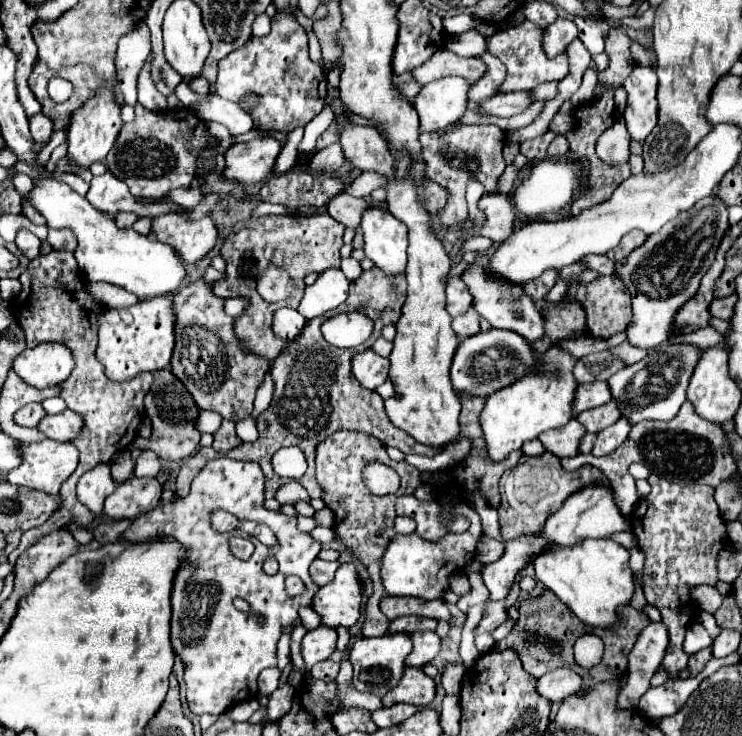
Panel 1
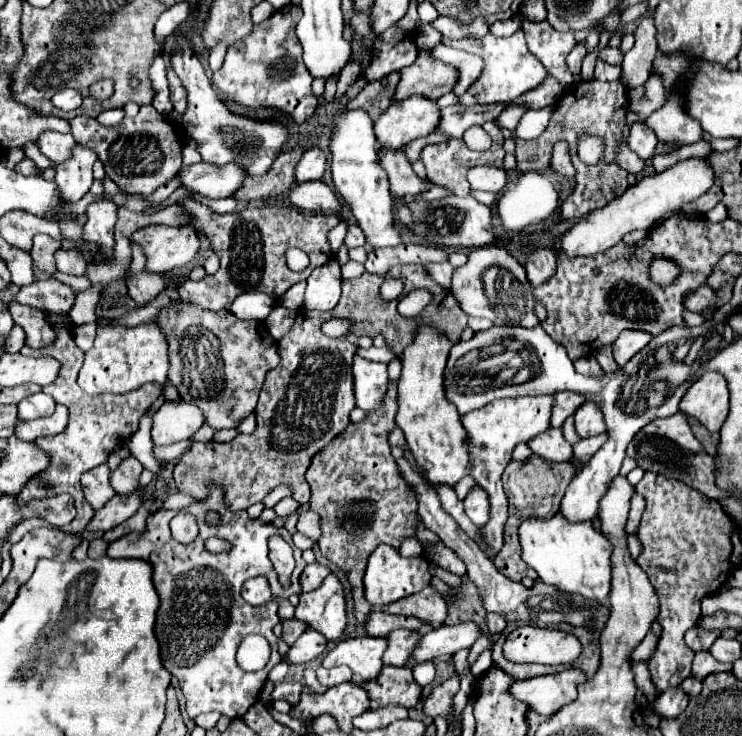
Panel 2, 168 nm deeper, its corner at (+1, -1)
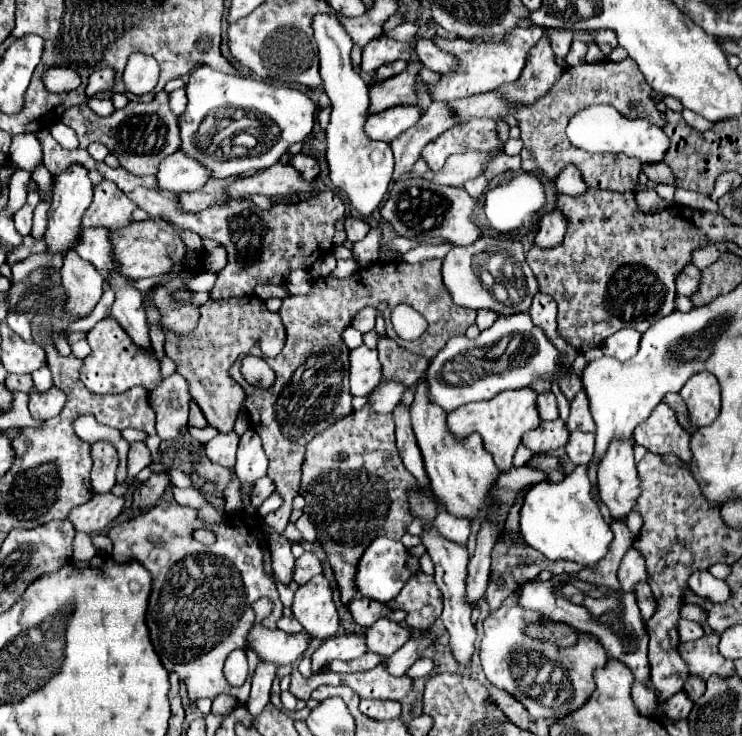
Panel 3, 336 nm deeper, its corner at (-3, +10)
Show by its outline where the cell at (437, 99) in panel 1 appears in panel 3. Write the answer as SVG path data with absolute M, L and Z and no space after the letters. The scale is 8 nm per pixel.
M418 104L386 108L384 112L368 116L366 134L372 140L392 142L396 136L400 136L402 132L412 128L412 124L416 124L416 120L420 120L422 114L424 114L424 110Z

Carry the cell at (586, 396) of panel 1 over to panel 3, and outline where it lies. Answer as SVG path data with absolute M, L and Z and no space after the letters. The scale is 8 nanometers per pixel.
M544 392L538 394L538 412L542 420L556 420L558 418L558 404L556 404L556 396L554 392Z

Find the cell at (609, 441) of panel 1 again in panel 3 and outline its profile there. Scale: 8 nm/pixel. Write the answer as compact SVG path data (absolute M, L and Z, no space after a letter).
M572 432L566 444L566 452L574 464L588 464L594 452L594 434L592 432Z

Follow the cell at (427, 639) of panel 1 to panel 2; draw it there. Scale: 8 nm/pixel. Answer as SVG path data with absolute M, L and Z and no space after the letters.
M396 629L396 631L390 631L386 635L386 641L388 641L388 647L386 647L384 655L382 655L384 665L394 665L394 667L398 665L398 667L402 667L408 661L408 655L416 647L416 643L420 641L420 635L416 631Z

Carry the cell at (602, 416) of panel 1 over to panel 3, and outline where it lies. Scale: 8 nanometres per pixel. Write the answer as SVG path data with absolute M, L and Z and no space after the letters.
M578 392L574 402L570 404L570 416L566 420L568 430L582 430L582 432L594 432L596 424L592 420L592 412L590 412L590 402L586 392Z

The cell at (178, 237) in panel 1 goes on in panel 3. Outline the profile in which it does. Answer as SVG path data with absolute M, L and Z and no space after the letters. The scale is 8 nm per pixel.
M160 218L132 222L120 230L114 230L112 248L116 262L120 262L120 272L124 276L130 276L132 280L150 278L168 272L172 264L176 264L176 260L180 260L180 256L184 256L186 252L186 244L182 242L180 234L166 220Z

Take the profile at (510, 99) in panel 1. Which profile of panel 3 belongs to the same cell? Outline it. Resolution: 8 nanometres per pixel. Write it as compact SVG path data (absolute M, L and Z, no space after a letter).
M432 102L430 108L424 112L420 122L400 134L396 140L390 142L394 158L396 158L396 170L394 170L394 180L398 180L404 172L408 172L414 162L418 160L422 148L446 132L448 128L454 128L456 120L452 118L452 112L446 102Z

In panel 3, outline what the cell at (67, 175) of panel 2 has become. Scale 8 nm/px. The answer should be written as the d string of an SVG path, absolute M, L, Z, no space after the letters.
M74 164L72 168L60 172L60 176L54 178L54 198L48 212L48 228L46 228L46 244L50 252L68 252L70 246L78 240L80 232L80 218L84 210L92 202L92 182L88 178L88 168L82 164Z

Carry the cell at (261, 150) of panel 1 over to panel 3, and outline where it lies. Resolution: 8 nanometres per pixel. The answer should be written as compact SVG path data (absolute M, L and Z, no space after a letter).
M174 152L166 160L162 160L160 170L156 174L160 188L172 190L172 192L188 192L202 188L210 176L208 168L202 164L196 164L190 156L184 156L184 152Z

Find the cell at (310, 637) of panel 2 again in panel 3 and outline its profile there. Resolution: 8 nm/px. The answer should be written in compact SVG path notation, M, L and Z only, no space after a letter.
M256 624L248 638L250 646L264 662L276 662L278 666L300 660L312 640L306 630L298 634L286 634L282 630L268 630L262 624Z

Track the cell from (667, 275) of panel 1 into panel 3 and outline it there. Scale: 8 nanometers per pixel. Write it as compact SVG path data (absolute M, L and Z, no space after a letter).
M622 328L620 332L612 334L600 348L606 356L614 356L620 362L624 362L638 352L640 338L642 338L642 334L636 332L634 328Z

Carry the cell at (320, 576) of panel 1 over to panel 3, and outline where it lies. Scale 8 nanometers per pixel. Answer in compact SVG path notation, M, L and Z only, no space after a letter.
M304 552L298 560L296 560L296 570L294 570L294 582L298 584L306 584L312 576L322 574L322 564L320 560L312 554L312 552Z

